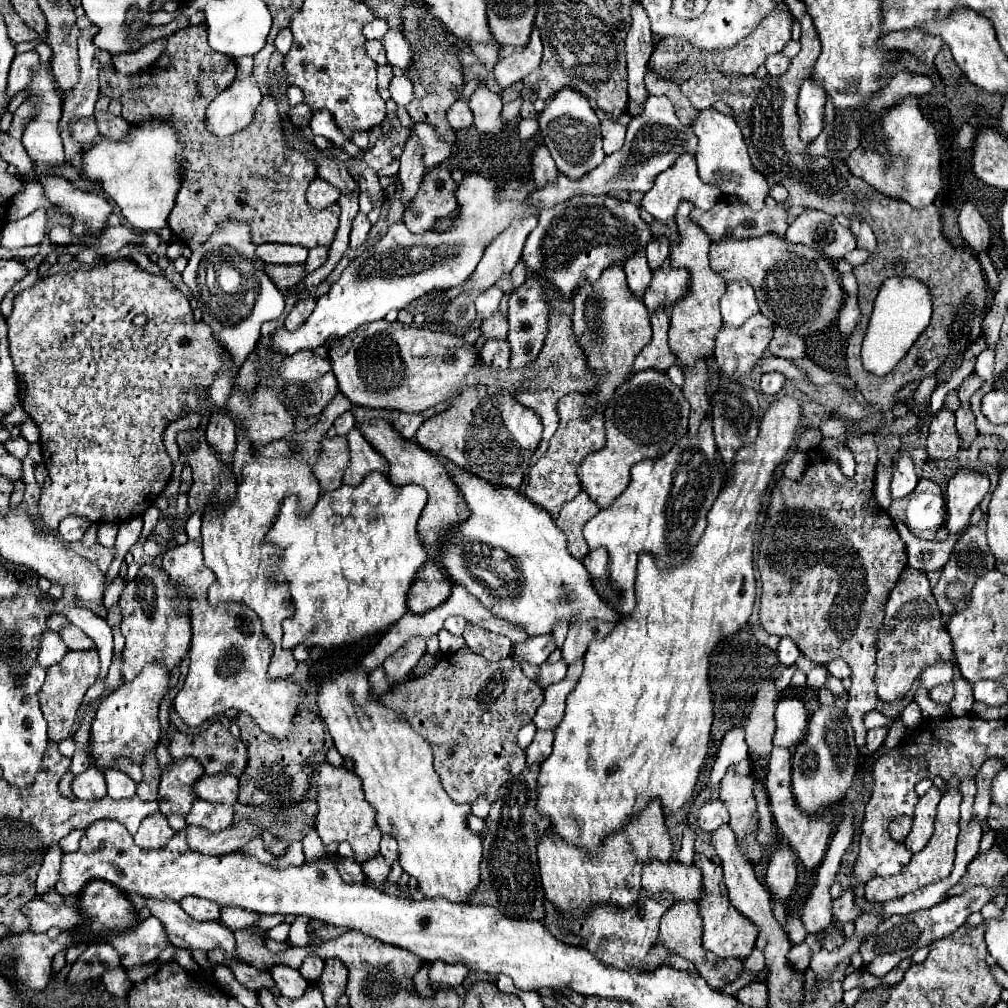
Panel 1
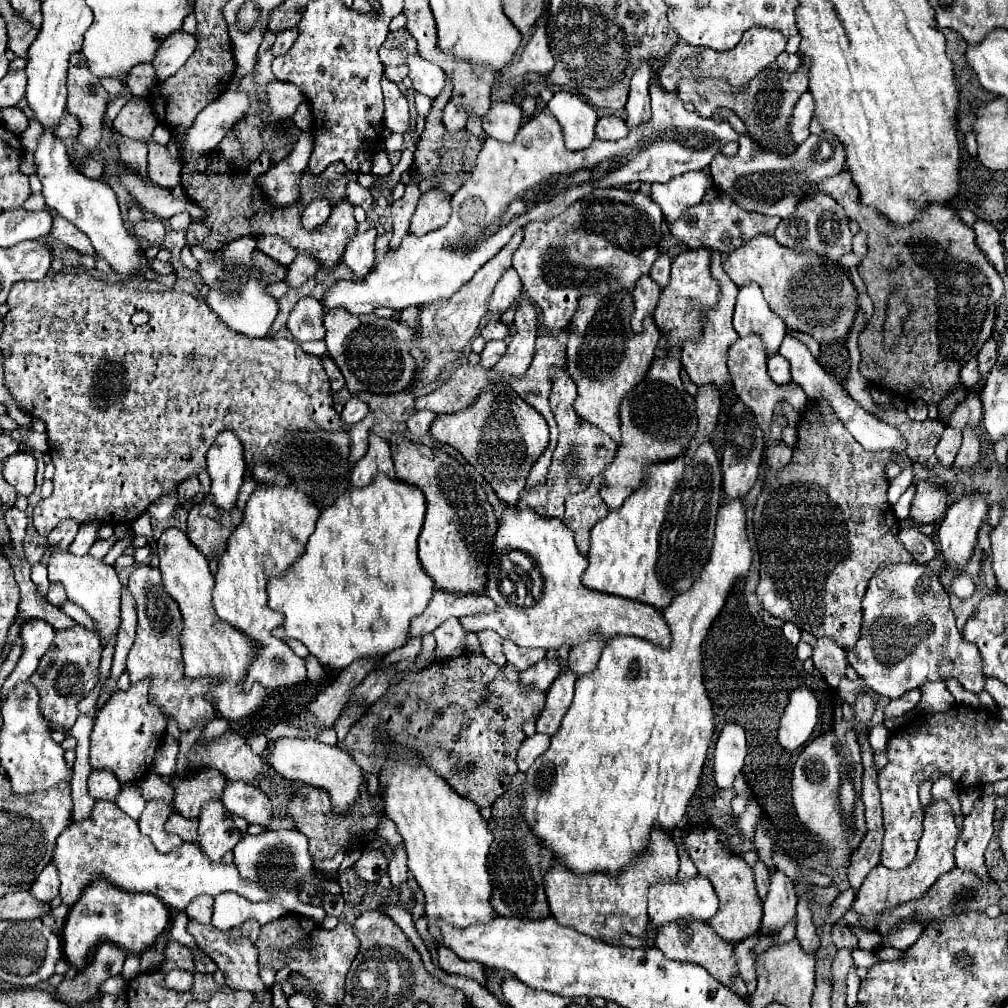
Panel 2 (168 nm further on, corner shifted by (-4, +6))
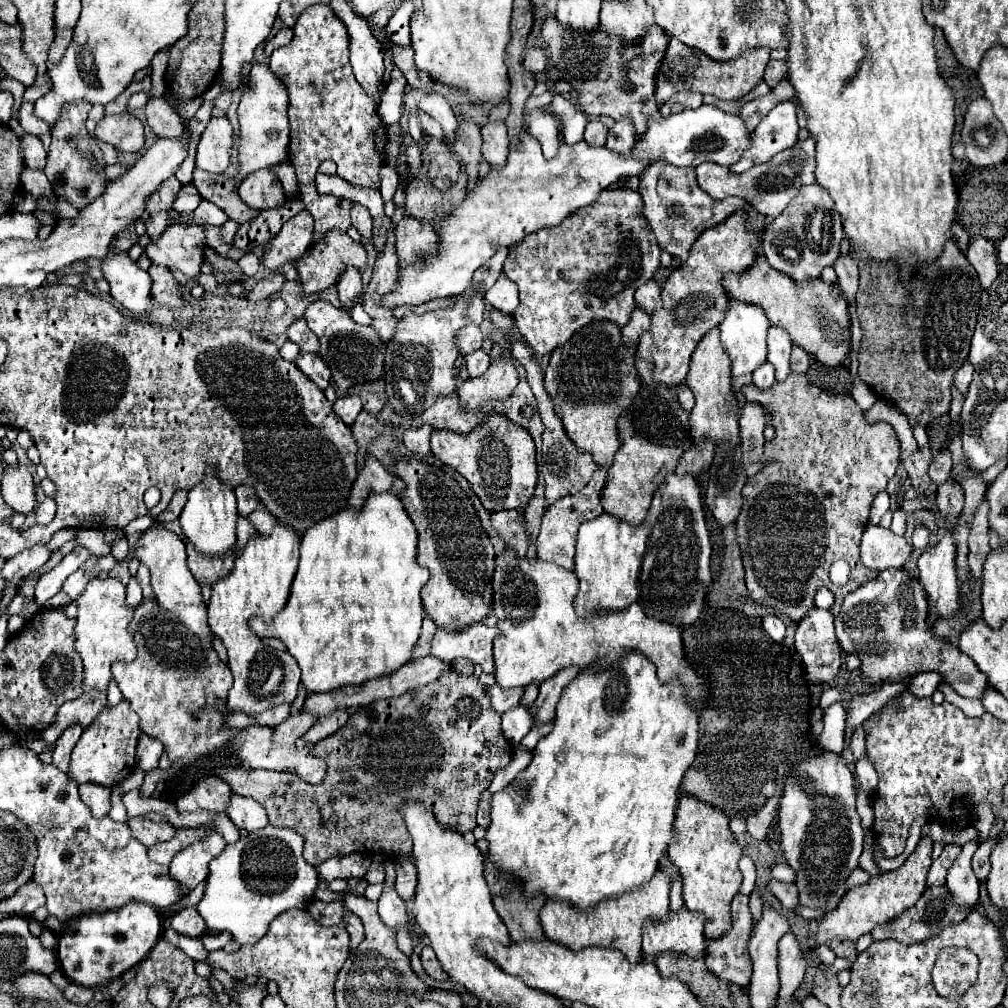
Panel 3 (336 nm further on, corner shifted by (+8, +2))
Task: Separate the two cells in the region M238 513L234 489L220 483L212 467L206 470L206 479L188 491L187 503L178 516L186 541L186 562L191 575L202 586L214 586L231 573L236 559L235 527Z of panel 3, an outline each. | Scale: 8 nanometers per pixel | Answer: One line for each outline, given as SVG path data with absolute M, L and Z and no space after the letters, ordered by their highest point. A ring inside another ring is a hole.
M210 467L206 470L206 479L198 487L188 491L187 503L178 519L185 535L184 541L191 543L200 554L215 557L235 550L237 541L235 527L239 516L234 489L220 483Z
M186 543L186 562L191 575L202 586L214 586L217 581L231 573L236 559L235 550L223 556L205 556L195 551L191 543Z

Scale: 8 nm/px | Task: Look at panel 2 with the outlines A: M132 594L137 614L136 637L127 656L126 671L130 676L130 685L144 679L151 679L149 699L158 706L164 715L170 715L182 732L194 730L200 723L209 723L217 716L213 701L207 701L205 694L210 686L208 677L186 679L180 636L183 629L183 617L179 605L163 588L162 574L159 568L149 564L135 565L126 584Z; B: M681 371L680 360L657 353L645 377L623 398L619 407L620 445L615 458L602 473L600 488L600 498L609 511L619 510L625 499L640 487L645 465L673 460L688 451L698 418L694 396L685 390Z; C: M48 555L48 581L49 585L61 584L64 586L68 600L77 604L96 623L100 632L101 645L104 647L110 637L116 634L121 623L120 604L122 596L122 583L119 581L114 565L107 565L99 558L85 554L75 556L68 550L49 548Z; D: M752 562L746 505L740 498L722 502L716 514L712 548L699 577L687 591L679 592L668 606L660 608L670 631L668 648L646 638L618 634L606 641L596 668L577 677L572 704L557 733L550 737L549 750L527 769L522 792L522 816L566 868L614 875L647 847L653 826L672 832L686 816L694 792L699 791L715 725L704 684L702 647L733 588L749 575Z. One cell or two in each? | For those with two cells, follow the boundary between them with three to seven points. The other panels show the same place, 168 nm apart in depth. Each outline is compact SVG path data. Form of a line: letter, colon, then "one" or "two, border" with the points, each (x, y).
A: one
B: one
C: one
D: one

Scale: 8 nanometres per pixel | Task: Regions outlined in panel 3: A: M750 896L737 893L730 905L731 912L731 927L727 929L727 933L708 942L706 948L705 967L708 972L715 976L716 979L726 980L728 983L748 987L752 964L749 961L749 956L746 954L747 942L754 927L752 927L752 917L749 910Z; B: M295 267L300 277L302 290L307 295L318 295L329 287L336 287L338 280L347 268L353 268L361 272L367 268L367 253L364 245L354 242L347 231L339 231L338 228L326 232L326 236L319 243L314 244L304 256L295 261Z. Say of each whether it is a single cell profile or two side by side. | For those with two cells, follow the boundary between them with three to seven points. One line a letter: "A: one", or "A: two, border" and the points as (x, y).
A: one
B: one

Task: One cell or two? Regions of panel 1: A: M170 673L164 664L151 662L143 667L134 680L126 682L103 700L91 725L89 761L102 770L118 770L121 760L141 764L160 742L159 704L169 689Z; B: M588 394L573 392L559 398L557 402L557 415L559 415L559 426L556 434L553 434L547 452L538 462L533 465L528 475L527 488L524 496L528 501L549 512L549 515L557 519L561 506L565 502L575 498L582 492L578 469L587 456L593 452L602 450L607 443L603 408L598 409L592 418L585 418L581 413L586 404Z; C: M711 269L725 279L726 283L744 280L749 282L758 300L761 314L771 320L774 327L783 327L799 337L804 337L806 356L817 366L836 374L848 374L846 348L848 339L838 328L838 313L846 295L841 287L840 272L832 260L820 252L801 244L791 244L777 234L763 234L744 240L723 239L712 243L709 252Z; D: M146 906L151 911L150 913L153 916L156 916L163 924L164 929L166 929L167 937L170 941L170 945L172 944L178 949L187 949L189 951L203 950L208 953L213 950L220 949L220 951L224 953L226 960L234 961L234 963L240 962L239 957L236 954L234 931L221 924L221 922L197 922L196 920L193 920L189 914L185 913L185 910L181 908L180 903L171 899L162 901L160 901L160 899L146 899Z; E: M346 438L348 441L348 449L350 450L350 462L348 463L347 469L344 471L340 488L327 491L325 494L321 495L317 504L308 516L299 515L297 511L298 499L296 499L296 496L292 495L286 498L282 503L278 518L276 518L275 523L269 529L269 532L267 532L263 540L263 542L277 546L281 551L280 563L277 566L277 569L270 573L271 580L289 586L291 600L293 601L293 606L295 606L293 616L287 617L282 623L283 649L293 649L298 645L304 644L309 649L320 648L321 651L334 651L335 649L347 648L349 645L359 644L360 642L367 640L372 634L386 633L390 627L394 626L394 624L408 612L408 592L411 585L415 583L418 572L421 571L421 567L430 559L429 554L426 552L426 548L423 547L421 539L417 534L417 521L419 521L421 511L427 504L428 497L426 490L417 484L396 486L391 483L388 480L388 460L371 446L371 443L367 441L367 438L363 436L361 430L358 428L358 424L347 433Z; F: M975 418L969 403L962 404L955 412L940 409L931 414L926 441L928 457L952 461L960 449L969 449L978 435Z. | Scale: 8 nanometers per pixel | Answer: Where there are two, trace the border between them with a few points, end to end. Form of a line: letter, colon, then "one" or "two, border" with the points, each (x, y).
A: one
B: one
C: two, border (835, 323), (819, 330), (804, 337)
D: one
E: two, border (387, 477), (382, 472), (375, 470), (371, 471), (357, 485), (342, 485)
F: two, border (954, 412), (956, 430), (960, 448)

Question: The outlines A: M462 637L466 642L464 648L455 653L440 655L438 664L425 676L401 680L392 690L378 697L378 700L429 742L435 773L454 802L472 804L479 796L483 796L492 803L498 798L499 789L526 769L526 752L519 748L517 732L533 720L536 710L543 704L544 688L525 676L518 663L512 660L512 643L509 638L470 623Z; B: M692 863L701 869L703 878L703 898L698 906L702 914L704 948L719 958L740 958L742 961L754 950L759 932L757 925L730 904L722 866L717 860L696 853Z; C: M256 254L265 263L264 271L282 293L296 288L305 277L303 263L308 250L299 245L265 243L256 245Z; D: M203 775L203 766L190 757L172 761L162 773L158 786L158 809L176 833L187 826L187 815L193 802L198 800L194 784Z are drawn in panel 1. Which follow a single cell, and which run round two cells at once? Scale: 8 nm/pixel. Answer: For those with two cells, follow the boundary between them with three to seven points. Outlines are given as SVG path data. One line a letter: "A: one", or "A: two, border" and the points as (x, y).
A: two, border (466, 646), (489, 661), (496, 661), (510, 656)
B: one
C: two, border (265, 264), (300, 263), (302, 265)
D: one

